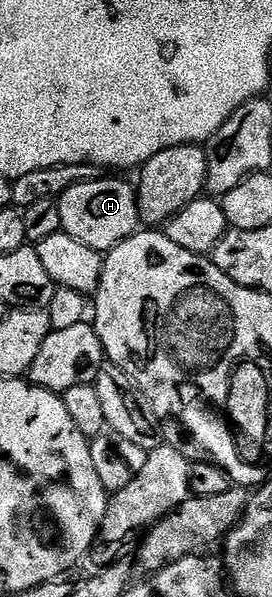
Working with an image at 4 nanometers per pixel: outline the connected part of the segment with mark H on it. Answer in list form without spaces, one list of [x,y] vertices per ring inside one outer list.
[[[105,178],[86,180],[64,190],[57,201],[62,231],[84,242],[84,246],[92,246],[92,250],[97,252],[105,254],[139,231],[138,194],[133,183]]]

